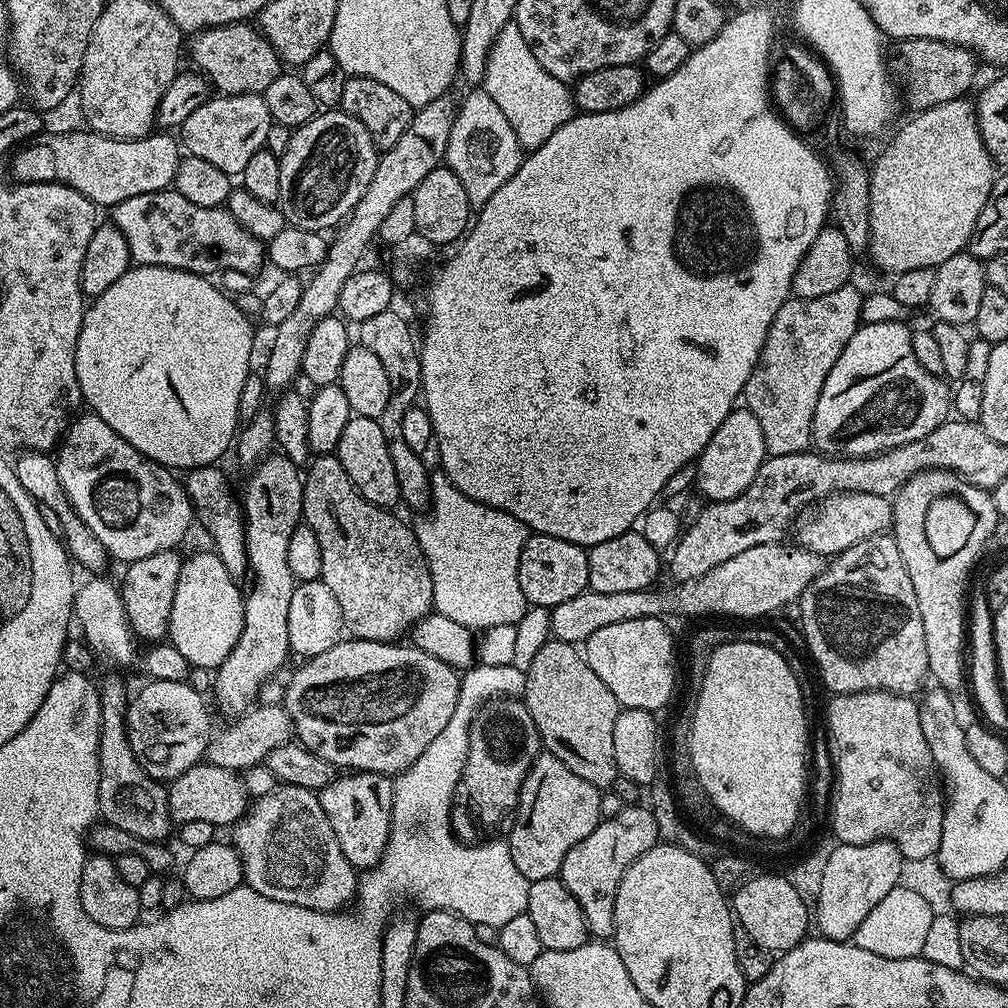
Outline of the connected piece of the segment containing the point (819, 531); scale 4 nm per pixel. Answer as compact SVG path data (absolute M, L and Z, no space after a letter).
M836 493L823 501L811 516L801 528L797 541L801 547L818 553L822 558L831 558L868 537L883 535L889 531L893 518L892 500L876 494Z

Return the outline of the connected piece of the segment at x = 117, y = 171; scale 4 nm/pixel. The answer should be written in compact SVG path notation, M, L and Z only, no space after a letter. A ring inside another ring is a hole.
M156 130L142 138L116 140L100 132L83 131L49 131L15 149L10 156L11 179L18 184L65 184L97 206L111 206L137 194L163 192L173 187L182 159L182 148L175 135Z

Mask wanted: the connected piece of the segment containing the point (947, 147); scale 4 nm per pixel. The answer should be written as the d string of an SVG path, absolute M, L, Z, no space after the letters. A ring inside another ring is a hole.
M961 98L950 102L942 102L933 108L917 111L913 116L916 117L913 120L906 121L897 130L896 137L881 150L876 165L873 163L870 168L872 189L870 190L870 242L868 243L867 255L872 256L873 262L882 271L892 272L891 274L899 274L906 270L918 270L919 268L936 268L942 262L946 262L946 258L965 251L970 234L978 222L978 214L982 214L982 206L986 206L998 175L997 165L982 142L982 134L976 121L976 106L971 99Z

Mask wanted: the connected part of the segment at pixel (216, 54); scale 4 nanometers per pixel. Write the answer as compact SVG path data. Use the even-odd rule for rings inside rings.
M241 22L239 24L223 24L217 28L206 28L202 32L195 33L191 37L192 45L187 45L186 56L193 60L195 71L205 76L208 83L212 85L217 93L226 96L237 96L238 94L263 94L266 86L274 82L274 78L282 75L282 61L271 42L260 31L259 27L251 23Z

